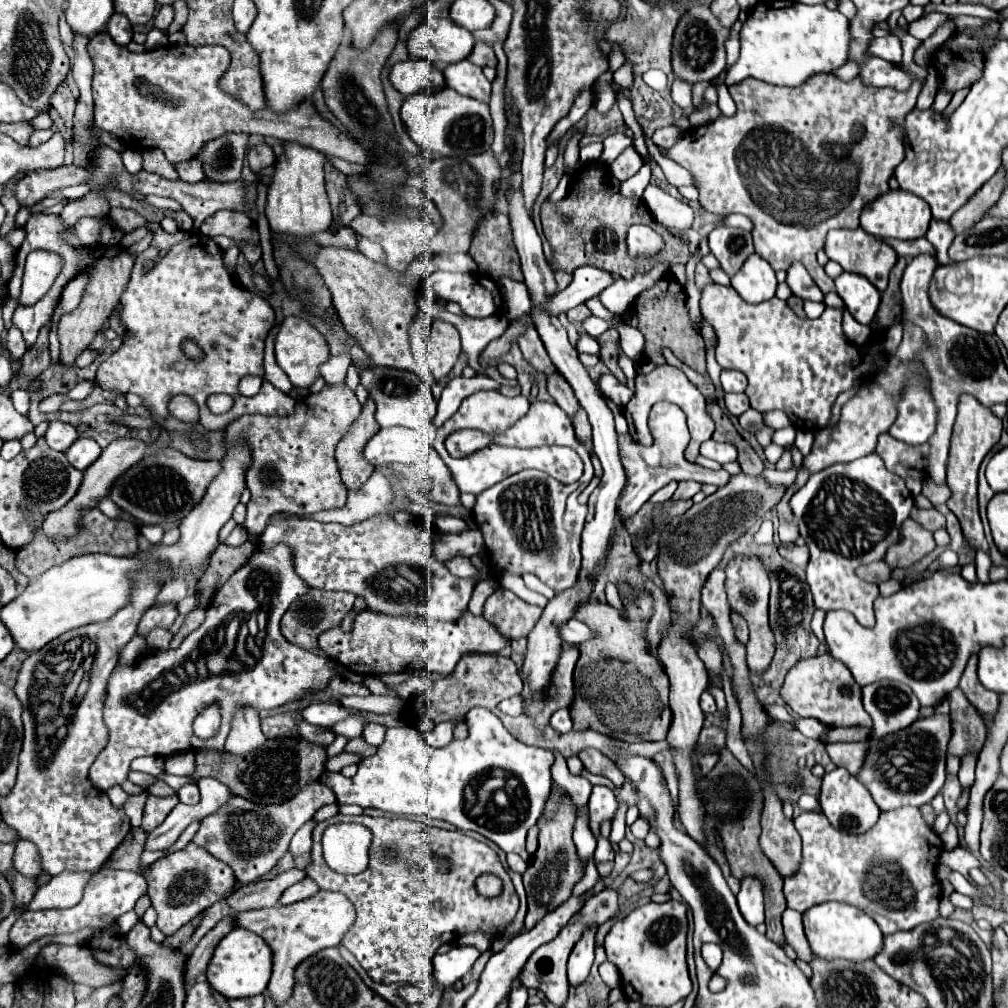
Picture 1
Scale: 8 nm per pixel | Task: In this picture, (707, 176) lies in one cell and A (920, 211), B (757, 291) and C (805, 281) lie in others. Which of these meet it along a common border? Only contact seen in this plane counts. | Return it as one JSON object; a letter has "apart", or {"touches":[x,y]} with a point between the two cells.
{"A":{"touches":[870,203]},"B":{"touches":[765,260]},"C":{"touches":[809,275]}}

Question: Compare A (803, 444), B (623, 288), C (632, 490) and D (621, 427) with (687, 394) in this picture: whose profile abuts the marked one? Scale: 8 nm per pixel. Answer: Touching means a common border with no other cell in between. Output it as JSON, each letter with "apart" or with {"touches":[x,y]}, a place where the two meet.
{"A":"apart","B":"apart","C":{"touches":[652,433]},"D":{"touches":[626,421]}}

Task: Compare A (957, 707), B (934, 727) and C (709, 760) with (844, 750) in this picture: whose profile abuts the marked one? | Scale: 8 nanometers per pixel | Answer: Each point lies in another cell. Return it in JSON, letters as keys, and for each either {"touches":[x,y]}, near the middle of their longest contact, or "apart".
{"A":"apart","B":{"touches":[865,760]},"C":"apart"}

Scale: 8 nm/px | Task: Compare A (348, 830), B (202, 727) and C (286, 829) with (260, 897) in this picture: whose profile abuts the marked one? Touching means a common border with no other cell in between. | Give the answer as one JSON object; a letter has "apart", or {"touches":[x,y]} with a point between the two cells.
{"A":"apart","B":"apart","C":{"touches":[252,881]}}

